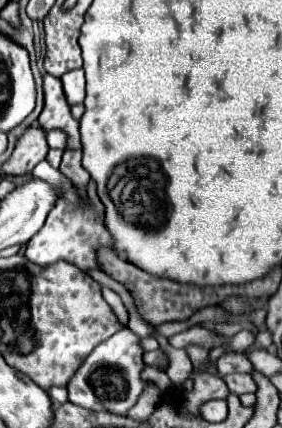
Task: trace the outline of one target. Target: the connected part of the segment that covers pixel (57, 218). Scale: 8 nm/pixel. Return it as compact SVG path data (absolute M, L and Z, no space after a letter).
M89 181L85 187L85 199L79 195L79 189L71 185L65 197L55 203L47 215L47 223L27 243L25 257L39 265L51 265L55 261L65 260L89 275L93 269L101 271L99 263L95 263L95 247L99 247L99 243L103 243L103 247L111 247L111 237L107 235L107 227L103 223L103 203L95 191L95 183Z

